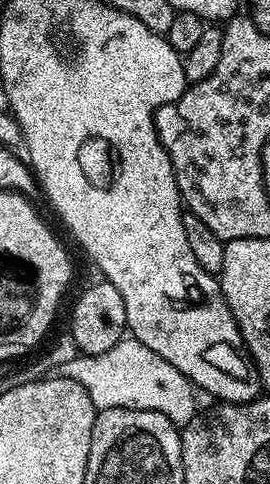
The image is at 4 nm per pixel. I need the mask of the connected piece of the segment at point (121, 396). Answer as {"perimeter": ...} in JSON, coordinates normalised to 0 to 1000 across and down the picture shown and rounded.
{"perimeter":[[[456,694],[400,727],[367,731],[293,729],[244,752],[222,752],[211,771],[252,785],[281,785],[341,818],[352,849],[400,843],[559,847],[622,860],[648,880],[693,880],[737,845],[719,824],[726,800],[667,767],[637,760],[607,736],[578,736],[563,719],[533,719],[493,694]]]}

